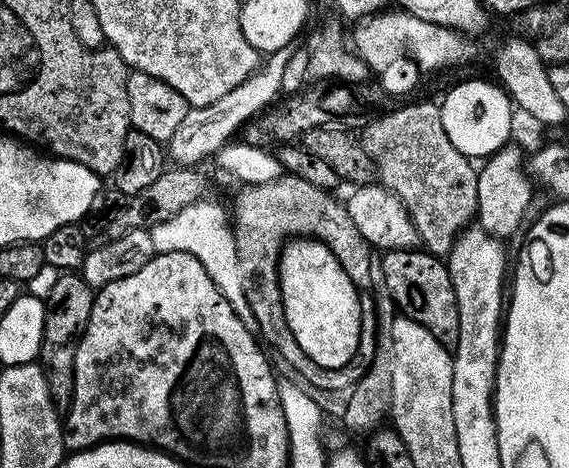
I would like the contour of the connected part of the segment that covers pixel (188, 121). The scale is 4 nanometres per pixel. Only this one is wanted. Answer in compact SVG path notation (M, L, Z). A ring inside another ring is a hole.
M286 47L268 54L257 72L245 78L239 87L235 87L235 91L227 91L223 99L215 99L215 103L207 103L207 107L191 107L185 114L183 123L176 128L175 135L167 142L168 156L172 160L174 157L178 166L197 167L202 164L200 161L205 161L208 157L210 160L224 145L230 144L236 131L238 134L242 126L258 113L270 108L280 98L277 96L282 96L283 69L292 53L293 49Z

